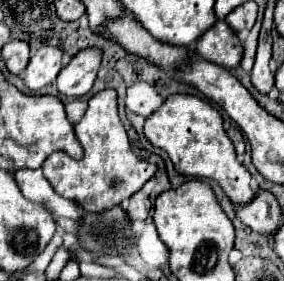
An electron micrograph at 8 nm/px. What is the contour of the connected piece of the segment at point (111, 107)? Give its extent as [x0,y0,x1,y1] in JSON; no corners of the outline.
[43,88,157,214]

